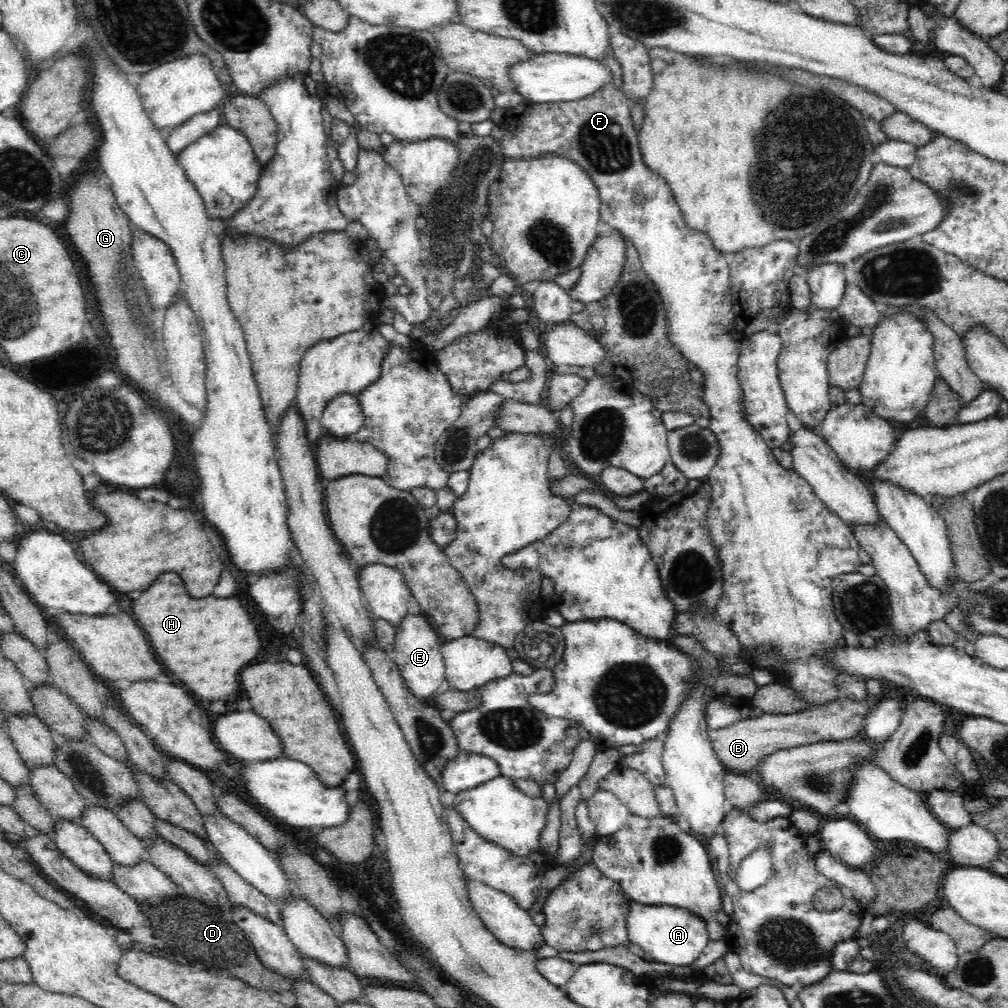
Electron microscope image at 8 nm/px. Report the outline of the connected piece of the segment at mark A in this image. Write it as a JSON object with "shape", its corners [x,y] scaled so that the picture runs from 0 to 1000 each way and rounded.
{"shape":[[[624,892],[623,896],[625,896],[623,907],[621,907],[623,932],[627,937],[631,937],[639,942],[640,952],[643,954],[657,954],[657,956],[665,956],[665,958],[683,958],[696,946],[701,935],[704,935],[701,917],[680,901],[662,897],[639,899],[627,892]]]}

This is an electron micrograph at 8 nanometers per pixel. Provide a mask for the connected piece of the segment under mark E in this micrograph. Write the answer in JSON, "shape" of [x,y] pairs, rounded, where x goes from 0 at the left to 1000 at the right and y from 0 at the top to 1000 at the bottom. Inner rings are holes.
{"shape":[[[419,608],[403,611],[394,623],[392,641],[386,651],[398,667],[407,688],[417,694],[431,692],[433,685],[440,677],[441,657],[438,648],[438,640],[438,635],[423,616],[423,610]]]}

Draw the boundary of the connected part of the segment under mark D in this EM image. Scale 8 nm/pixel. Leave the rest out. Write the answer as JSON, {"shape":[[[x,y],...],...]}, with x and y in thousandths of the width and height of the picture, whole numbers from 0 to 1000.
{"shape":[[[184,888],[165,893],[157,899],[139,898],[139,904],[149,910],[149,921],[152,928],[163,935],[162,942],[173,949],[167,951],[179,957],[191,957],[201,959],[211,966],[223,966],[227,970],[238,971],[244,977],[258,982],[270,984],[291,984],[292,977],[271,962],[264,960],[255,949],[254,943],[249,939],[243,925],[231,915],[229,905],[204,899],[195,893]]]}

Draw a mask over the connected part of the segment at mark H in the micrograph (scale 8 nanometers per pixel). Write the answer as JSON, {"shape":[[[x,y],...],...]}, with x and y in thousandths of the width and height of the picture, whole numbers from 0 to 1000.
{"shape":[[[163,567],[153,575],[153,579],[131,599],[131,607],[135,609],[135,615],[139,613],[141,625],[155,647],[159,659],[175,673],[183,683],[188,685],[190,690],[196,690],[200,694],[222,694],[230,696],[238,690],[238,679],[236,671],[240,665],[248,659],[248,655],[258,645],[258,633],[256,633],[256,621],[250,613],[250,609],[240,601],[236,593],[200,593],[192,595],[187,591],[185,581],[173,567]]]}

